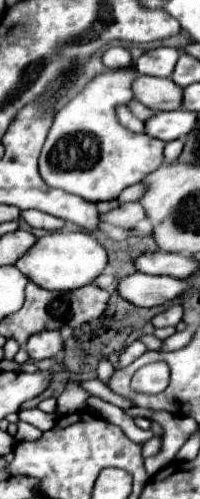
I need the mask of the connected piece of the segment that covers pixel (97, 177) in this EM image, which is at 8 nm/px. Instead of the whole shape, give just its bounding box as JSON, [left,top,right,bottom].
[38,67,164,203]

